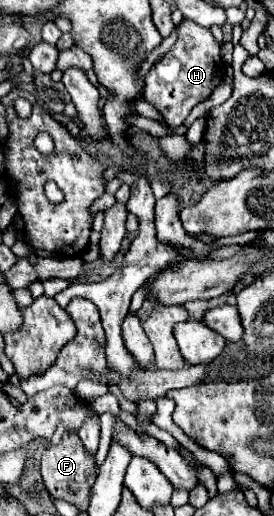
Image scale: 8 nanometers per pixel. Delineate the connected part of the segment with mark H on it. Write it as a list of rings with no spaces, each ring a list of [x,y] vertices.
[[[184,20],[178,28],[178,42],[146,76],[144,100],[156,106],[166,124],[180,126],[190,110],[204,102],[214,88],[222,82],[222,56],[220,44],[212,36],[212,32],[192,20]]]

